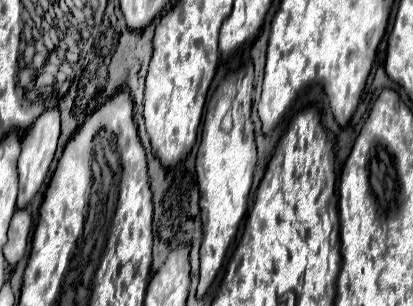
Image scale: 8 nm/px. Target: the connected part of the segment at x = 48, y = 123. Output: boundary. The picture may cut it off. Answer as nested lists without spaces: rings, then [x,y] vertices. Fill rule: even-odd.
[[[49,108],[27,130],[21,140],[21,156],[17,162],[19,196],[17,208],[25,208],[45,182],[59,140],[59,110]]]

